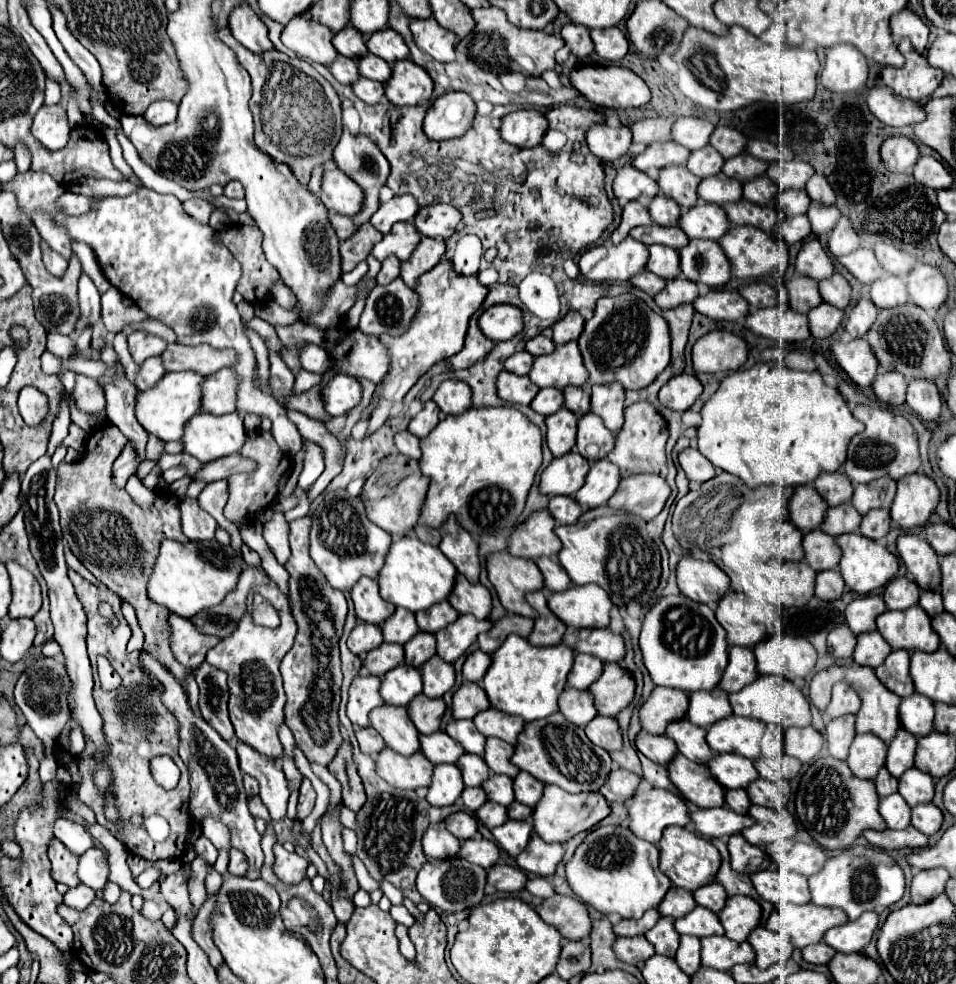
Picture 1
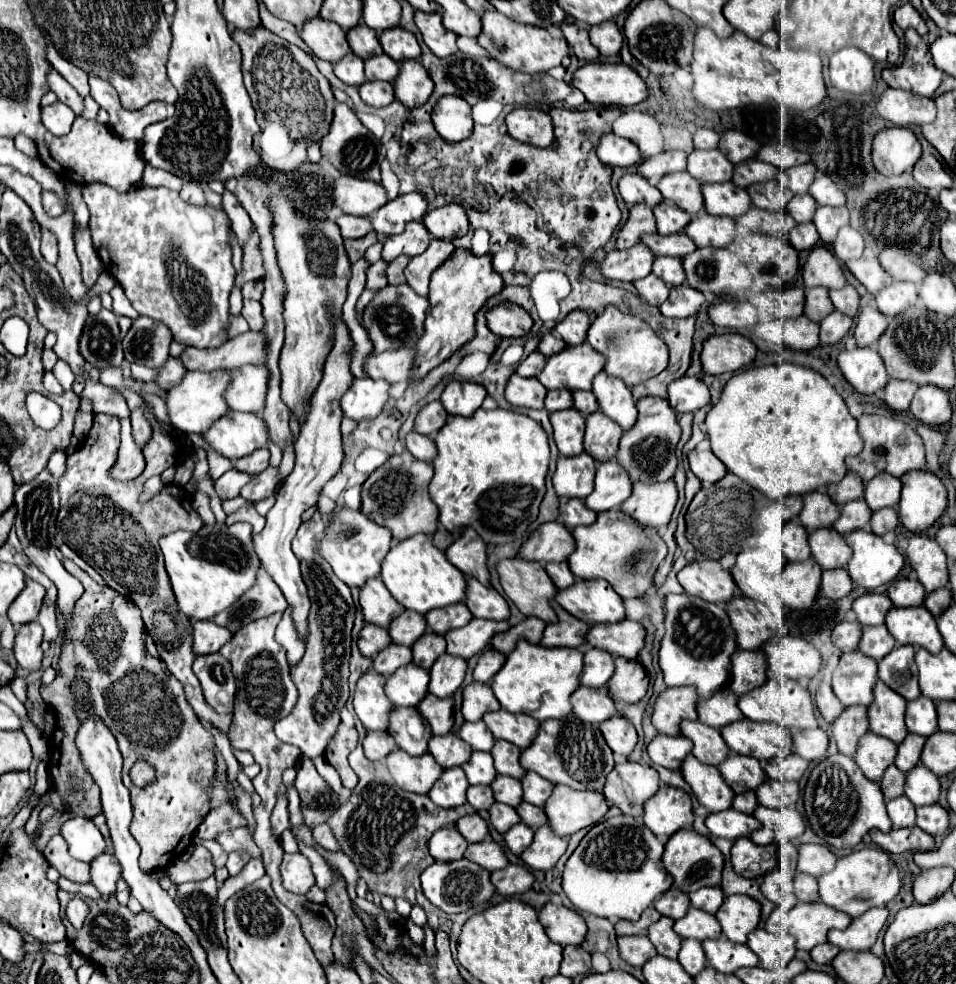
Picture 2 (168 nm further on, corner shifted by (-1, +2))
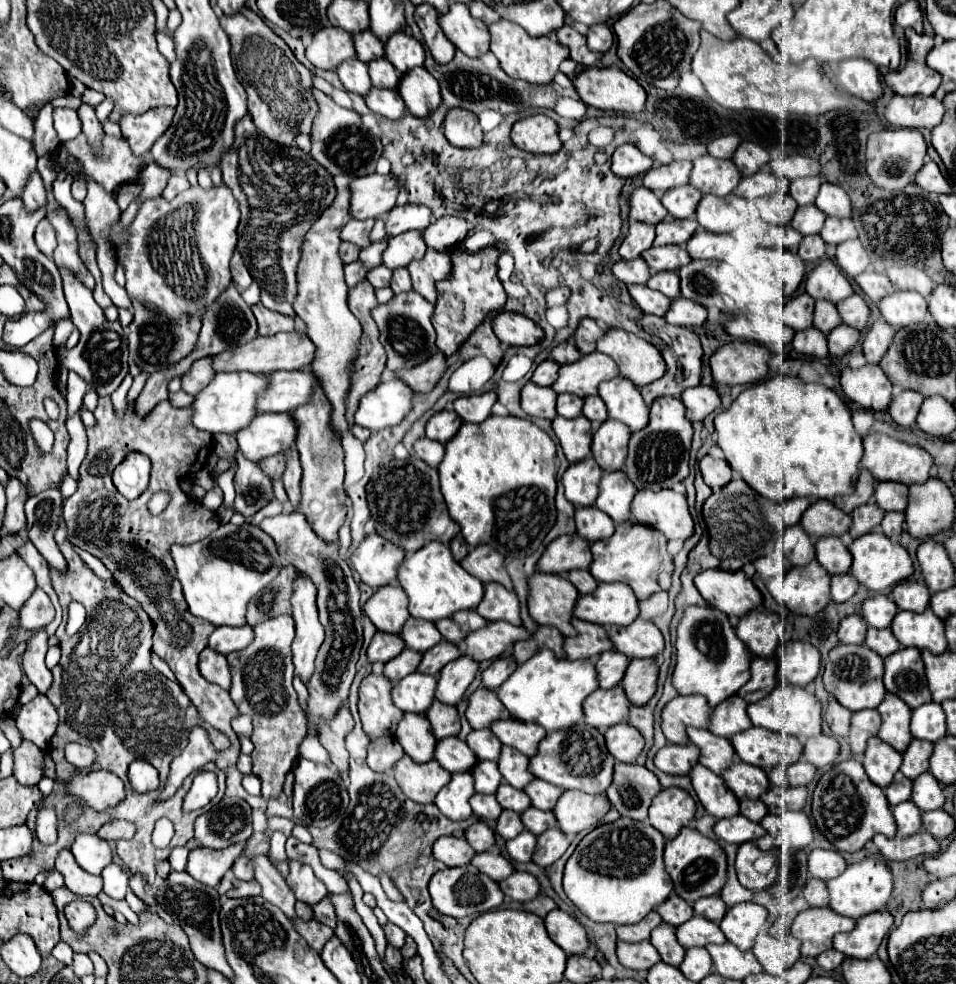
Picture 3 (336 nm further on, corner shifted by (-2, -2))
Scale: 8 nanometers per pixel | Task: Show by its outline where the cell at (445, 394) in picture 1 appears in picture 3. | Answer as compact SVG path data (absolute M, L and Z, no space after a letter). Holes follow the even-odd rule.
M493 391L479 393L479 395L467 395L453 401L455 413L469 423L481 423L491 415L491 405L497 401L497 395Z

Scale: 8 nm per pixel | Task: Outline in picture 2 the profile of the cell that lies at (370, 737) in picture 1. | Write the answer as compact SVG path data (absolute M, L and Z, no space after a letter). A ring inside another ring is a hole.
M368 731L362 745L364 755L370 761L382 761L392 749L396 749L396 741L388 731Z

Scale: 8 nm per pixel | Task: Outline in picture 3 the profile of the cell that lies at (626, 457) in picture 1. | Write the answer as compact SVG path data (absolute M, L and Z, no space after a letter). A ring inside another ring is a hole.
M659 397L649 411L649 423L645 429L631 435L629 453L625 459L625 473L637 489L661 491L675 483L681 483L689 475L689 449L693 427L685 417L685 407L675 397Z

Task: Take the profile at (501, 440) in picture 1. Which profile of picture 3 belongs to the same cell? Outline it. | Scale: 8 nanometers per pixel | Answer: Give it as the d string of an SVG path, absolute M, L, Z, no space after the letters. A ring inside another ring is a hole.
M489 415L479 425L463 423L459 433L445 443L439 479L449 515L461 527L469 547L487 543L505 557L525 557L541 547L543 537L555 523L555 443L527 419Z

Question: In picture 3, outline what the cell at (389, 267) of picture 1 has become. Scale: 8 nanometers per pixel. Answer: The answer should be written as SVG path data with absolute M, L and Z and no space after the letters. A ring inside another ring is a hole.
M395 269L393 271L393 279L391 279L391 289L395 293L403 293L403 291L411 291L411 277L407 269Z

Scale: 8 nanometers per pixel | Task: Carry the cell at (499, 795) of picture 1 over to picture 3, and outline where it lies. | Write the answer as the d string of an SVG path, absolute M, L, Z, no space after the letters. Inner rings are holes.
M501 783L495 795L497 795L497 801L499 801L499 805L503 809L511 809L511 811L523 813L527 807L531 807L531 799L523 791L509 787L509 783Z

